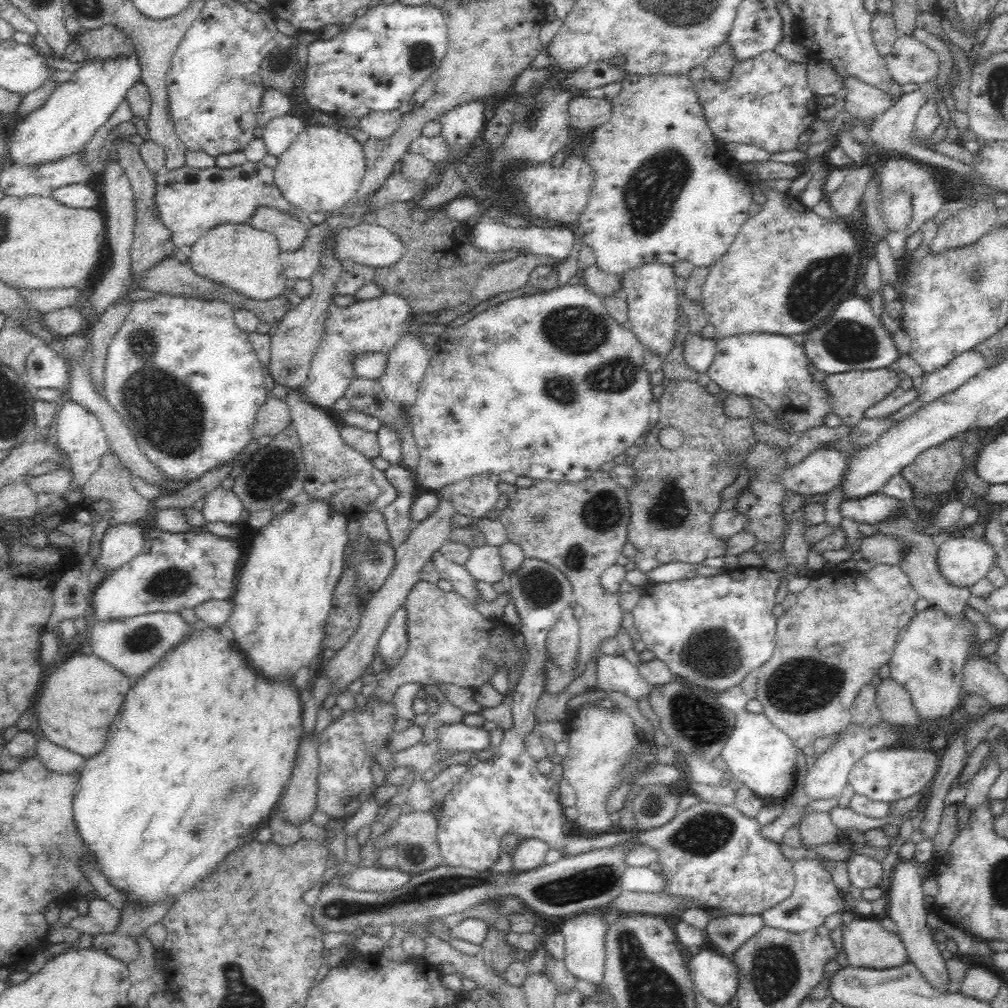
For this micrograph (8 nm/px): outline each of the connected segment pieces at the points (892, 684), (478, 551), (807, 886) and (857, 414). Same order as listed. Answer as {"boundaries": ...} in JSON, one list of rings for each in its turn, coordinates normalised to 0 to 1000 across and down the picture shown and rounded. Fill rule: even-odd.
{"boundaries":[[[[884,672],[875,675],[869,683],[869,699],[874,714],[893,721],[909,721],[914,718],[901,686]]],[[[484,539],[474,544],[468,544],[460,562],[472,576],[481,578],[496,577],[501,575],[500,561],[496,555],[495,542]]],[[[795,851],[787,855],[789,880],[781,893],[758,903],[753,908],[757,916],[766,921],[774,921],[782,925],[800,925],[817,917],[823,907],[838,905],[837,891],[831,888],[832,882],[826,875],[824,857],[816,860],[814,851]]],[[[882,365],[847,367],[821,372],[815,380],[815,386],[824,395],[825,411],[830,411],[835,416],[835,422],[847,424],[857,415],[858,407],[862,403],[872,400],[892,384],[891,378],[890,370]]]]}

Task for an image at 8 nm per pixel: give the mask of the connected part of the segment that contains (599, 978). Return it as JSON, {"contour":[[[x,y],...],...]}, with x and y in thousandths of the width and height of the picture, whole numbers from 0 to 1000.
{"contour":[[[592,903],[562,910],[555,922],[561,931],[560,954],[563,963],[571,972],[579,971],[590,977],[598,974],[601,954],[599,929],[603,917],[597,913],[598,905]]]}

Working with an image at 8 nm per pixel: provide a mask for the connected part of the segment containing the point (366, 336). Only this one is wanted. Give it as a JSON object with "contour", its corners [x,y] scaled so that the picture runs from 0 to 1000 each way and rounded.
{"contour":[[[385,291],[374,296],[353,298],[351,302],[343,305],[335,305],[331,299],[326,302],[322,317],[322,332],[318,335],[316,344],[309,357],[304,381],[299,387],[302,395],[315,405],[331,403],[336,395],[342,393],[343,386],[352,373],[349,357],[353,351],[380,349],[383,352],[398,336],[399,331],[419,327],[415,322],[407,324],[401,320],[408,311],[407,302],[401,295]]]}

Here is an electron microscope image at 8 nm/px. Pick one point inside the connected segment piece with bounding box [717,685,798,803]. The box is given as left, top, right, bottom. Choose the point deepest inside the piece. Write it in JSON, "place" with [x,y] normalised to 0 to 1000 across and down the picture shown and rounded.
{"place":[752,748]}

